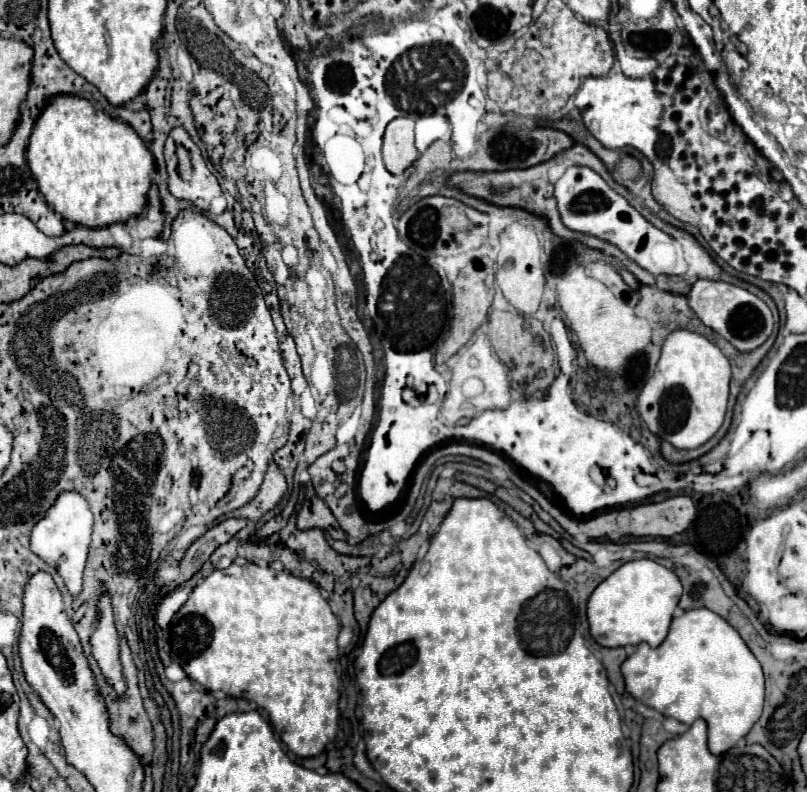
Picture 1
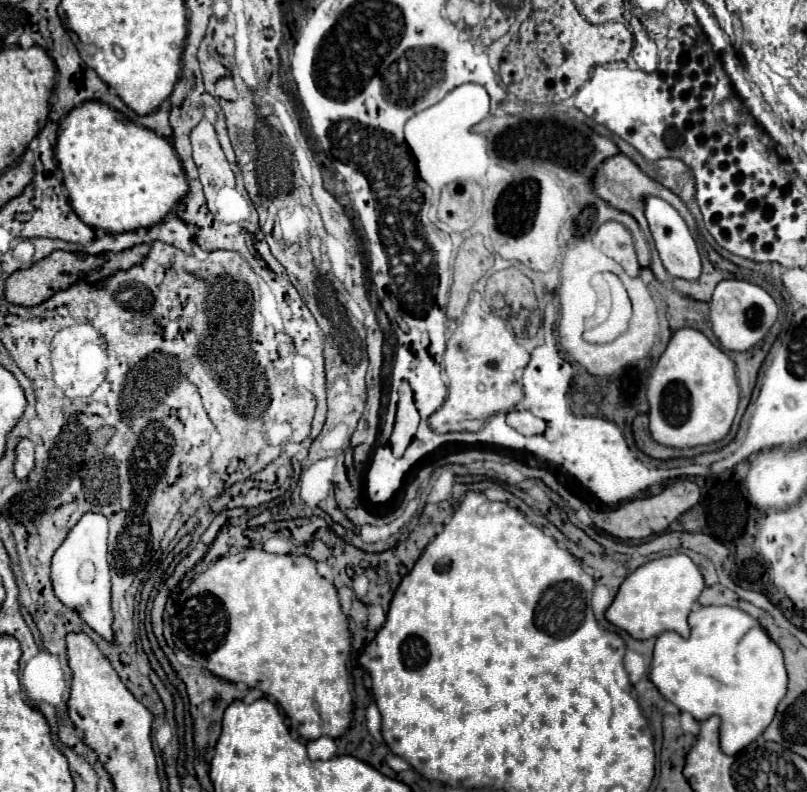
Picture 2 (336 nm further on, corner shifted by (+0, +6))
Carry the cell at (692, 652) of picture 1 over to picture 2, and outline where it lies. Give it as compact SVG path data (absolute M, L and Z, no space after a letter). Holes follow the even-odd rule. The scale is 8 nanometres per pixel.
M700 606L696 610L690 612L690 636L688 638L682 638L678 636L676 632L664 632L656 638L656 646L654 646L654 660L652 660L652 668L650 668L650 680L654 682L654 686L660 690L660 694L664 698L670 698L670 702L674 706L678 706L680 712L688 712L692 714L698 722L710 718L712 714L720 716L722 724L720 724L720 746L722 746L722 752L728 752L730 756L734 756L736 752L740 752L742 748L746 748L748 744L752 744L766 728L768 724L772 722L774 714L776 714L776 708L780 704L780 700L786 696L786 690L788 690L788 674L786 674L786 668L784 668L784 654L780 650L780 646L768 636L768 632L760 626L760 622L752 616L748 616L744 610L740 608L732 608L732 606Z

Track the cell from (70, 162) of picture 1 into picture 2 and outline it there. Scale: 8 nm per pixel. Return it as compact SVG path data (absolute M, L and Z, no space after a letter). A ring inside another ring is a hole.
M84 102L62 122L56 160L80 220L112 234L150 228L188 194L188 180L172 144L156 132L124 120L102 102Z

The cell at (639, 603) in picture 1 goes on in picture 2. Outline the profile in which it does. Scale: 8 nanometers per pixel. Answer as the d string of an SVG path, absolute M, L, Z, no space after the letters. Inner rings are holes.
M672 554L656 558L636 568L620 586L612 606L606 610L608 622L626 630L636 640L646 640L662 632L674 630L688 636L688 614L692 604L704 590L704 576L686 554Z

